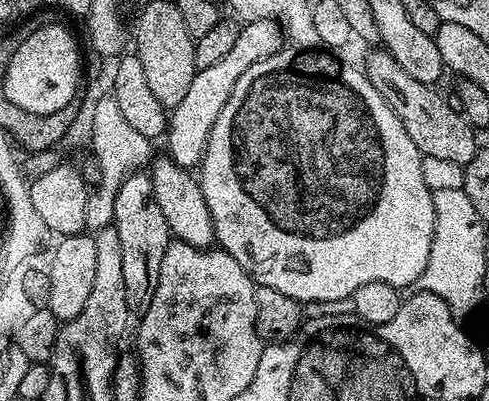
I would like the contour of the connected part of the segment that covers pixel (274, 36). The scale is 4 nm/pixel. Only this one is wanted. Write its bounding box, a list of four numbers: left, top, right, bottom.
[168,19,284,169]

